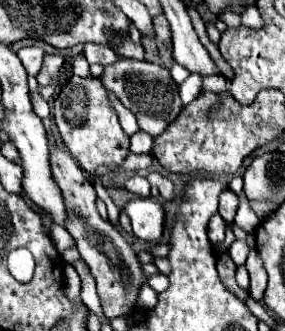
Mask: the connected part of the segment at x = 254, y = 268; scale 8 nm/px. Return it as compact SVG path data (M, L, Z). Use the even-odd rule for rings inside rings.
M250 250L250 256L246 260L246 268L248 268L248 274L250 274L250 288L248 288L248 292L252 294L254 300L262 302L268 276L266 276L266 270L262 266L262 258L258 256L256 250Z

